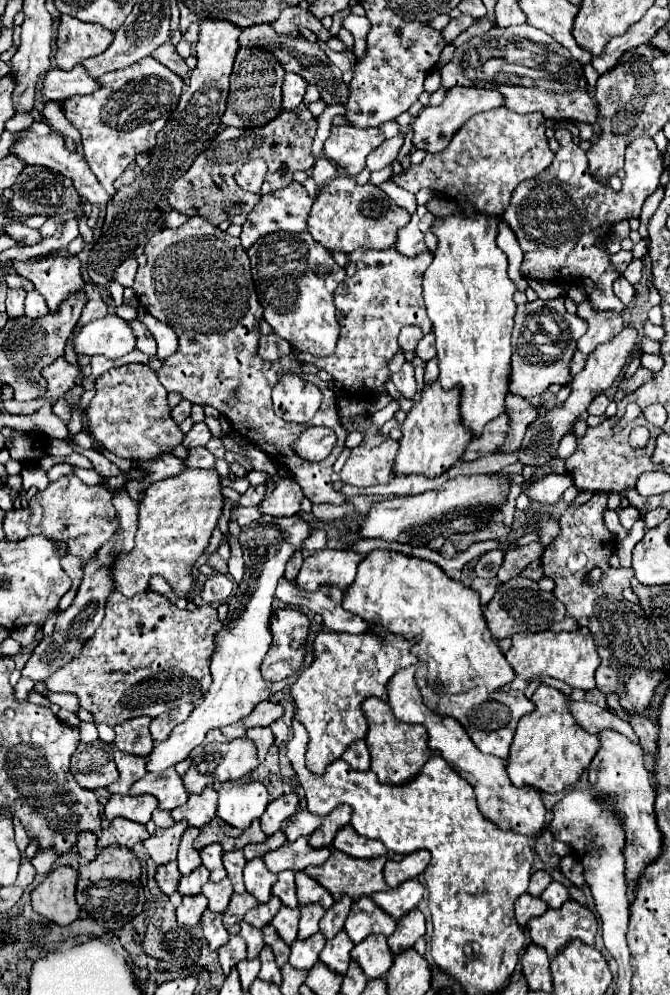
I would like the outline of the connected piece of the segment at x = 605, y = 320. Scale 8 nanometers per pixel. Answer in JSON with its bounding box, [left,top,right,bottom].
[577,300,625,354]

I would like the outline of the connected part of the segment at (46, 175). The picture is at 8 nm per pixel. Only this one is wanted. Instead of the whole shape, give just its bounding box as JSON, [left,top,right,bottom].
[11,166,81,216]

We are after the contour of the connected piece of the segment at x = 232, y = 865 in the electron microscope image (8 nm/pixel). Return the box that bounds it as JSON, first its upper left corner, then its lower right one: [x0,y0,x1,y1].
[223,850,245,894]

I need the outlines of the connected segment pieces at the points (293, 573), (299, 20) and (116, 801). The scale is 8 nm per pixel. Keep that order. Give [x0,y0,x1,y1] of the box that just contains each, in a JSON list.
[[284,552,305,580],[273,6,303,32],[103,796,157,824]]

